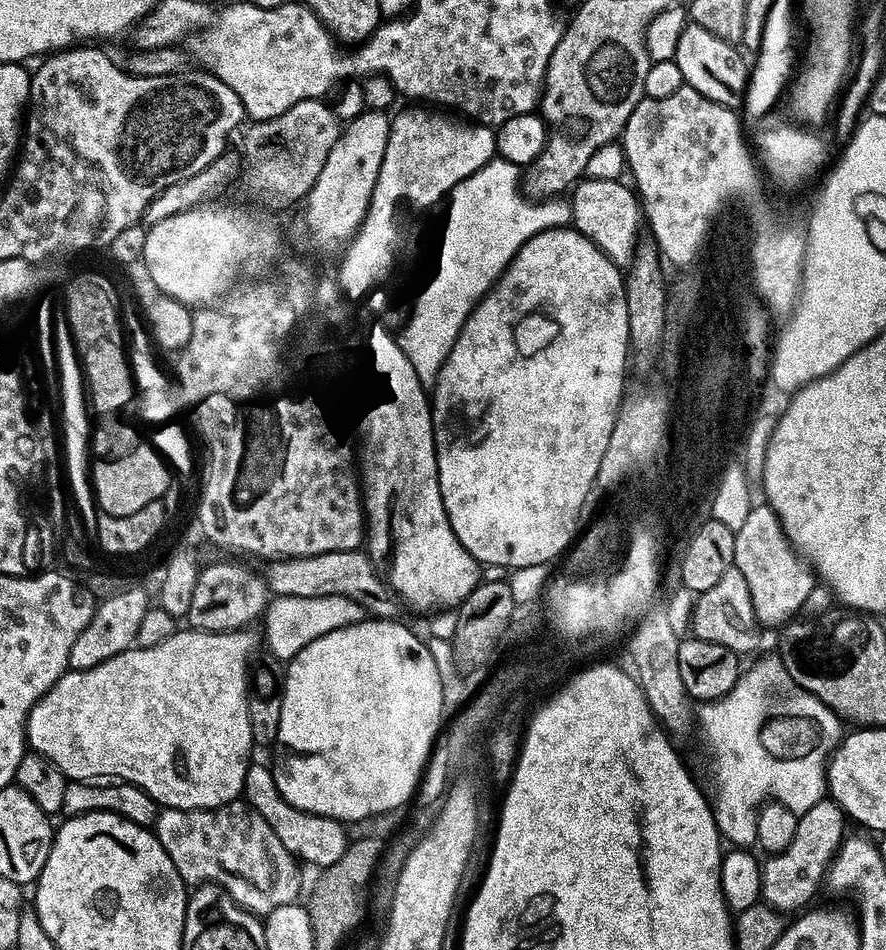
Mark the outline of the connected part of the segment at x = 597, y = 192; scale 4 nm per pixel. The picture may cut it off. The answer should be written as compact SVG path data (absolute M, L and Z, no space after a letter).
M586 178L576 184L572 195L572 224L576 231L595 242L620 269L631 267L640 245L640 228L644 226L643 205L637 193L620 180Z

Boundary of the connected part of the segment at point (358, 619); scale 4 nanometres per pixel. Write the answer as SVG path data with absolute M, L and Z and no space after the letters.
M345 596L324 599L279 597L269 605L265 615L264 636L267 647L269 644L277 661L291 662L296 659L298 653L301 653L306 646L312 645L318 638L333 633L334 630L361 623L365 616L366 613L361 605L348 600Z

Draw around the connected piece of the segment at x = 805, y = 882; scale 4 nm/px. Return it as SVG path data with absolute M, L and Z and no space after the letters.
M825 798L818 806L807 812L798 821L797 834L787 850L769 857L763 865L763 903L770 908L783 913L794 910L801 911L816 896L818 890L823 889L828 870L835 860L846 836L843 834L828 834L836 832L836 809L839 805L831 799Z

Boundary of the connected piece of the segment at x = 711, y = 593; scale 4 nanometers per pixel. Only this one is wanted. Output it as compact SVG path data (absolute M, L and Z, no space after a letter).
M735 567L722 574L722 580L718 582L718 586L714 586L714 590L706 590L695 601L690 632L702 642L717 644L726 648L729 653L752 652L759 646L762 632L756 620L750 588L746 584L746 579Z

